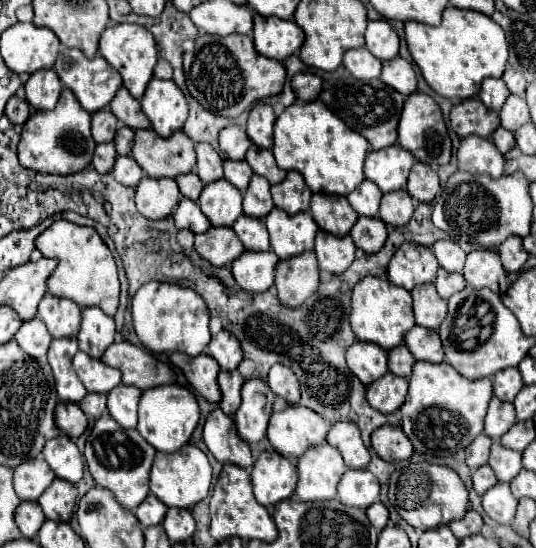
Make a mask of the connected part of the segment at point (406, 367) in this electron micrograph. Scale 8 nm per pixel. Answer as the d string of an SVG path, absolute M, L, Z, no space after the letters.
M404 344L388 352L388 370L392 374L408 378L412 372L412 366L414 366L414 356L410 356L410 350Z

